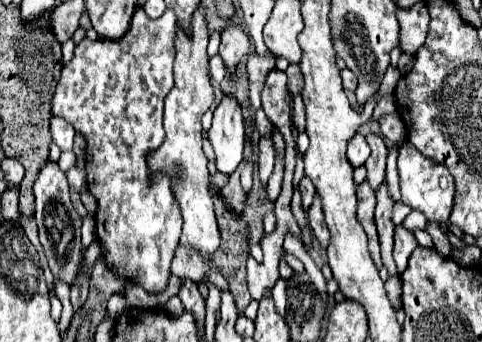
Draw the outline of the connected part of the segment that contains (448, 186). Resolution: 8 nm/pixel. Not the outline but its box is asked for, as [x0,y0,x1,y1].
[398,143,456,223]

